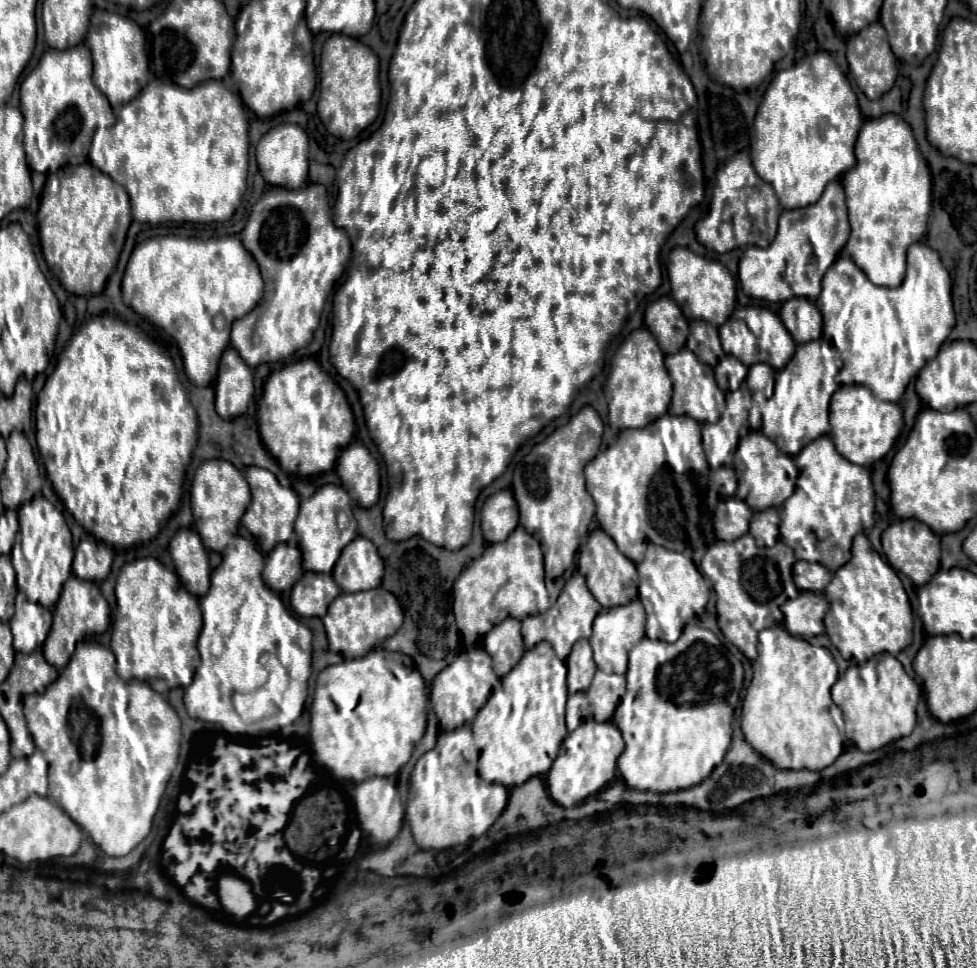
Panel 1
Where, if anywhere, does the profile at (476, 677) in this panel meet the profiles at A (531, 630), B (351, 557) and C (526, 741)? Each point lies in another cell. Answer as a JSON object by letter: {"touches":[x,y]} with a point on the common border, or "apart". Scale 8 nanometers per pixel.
{"A":"apart","B":"apart","C":{"touches":[478,711]}}

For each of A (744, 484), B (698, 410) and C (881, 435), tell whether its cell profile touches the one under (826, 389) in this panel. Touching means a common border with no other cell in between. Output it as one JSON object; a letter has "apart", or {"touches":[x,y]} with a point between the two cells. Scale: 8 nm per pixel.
{"A":{"touches":[775,444]},"B":"apart","C":{"touches":[829,410]}}

